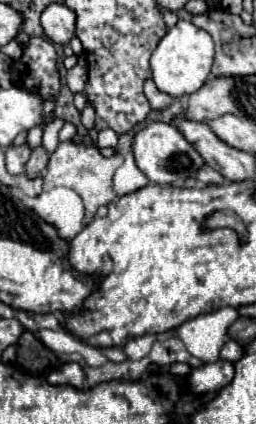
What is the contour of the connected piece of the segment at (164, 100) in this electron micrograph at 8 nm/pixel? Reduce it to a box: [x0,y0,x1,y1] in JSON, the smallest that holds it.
[144,79,174,111]

